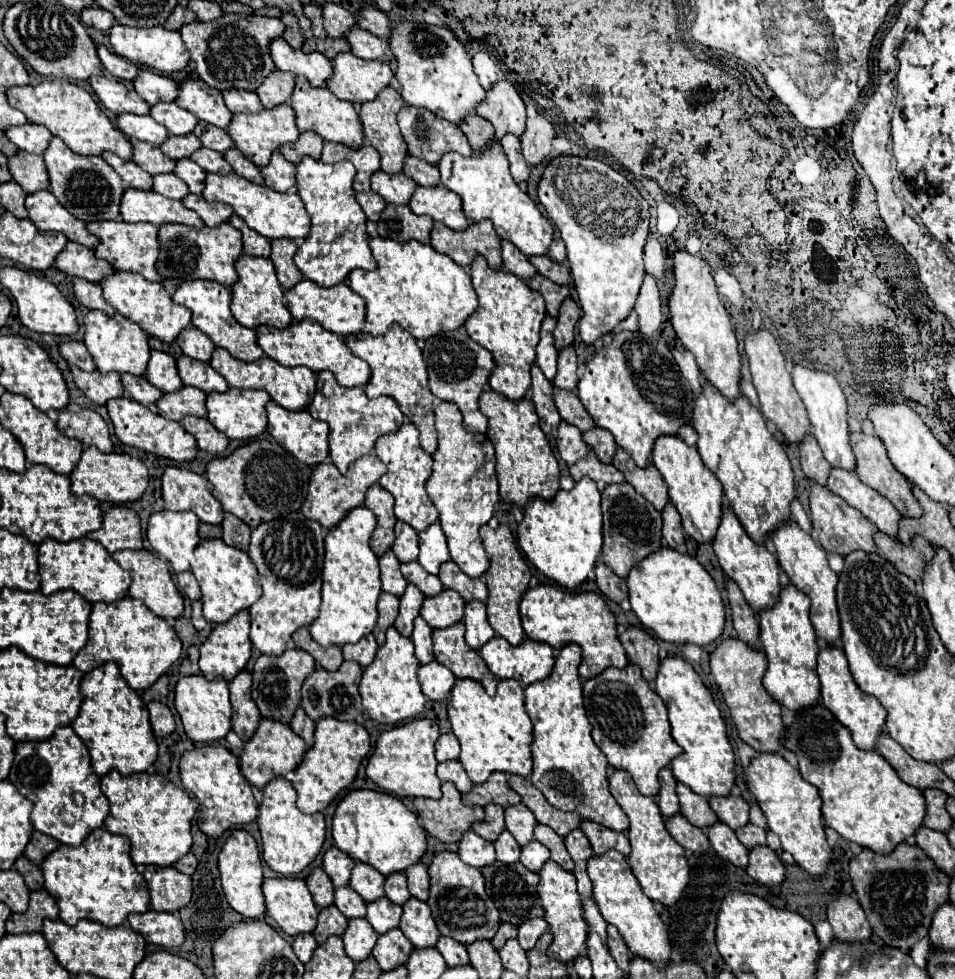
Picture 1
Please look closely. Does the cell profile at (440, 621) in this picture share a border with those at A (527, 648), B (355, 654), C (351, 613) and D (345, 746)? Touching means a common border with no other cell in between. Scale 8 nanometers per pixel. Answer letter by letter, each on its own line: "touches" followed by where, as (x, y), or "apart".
A: apart
B: apart
C: apart
D: apart

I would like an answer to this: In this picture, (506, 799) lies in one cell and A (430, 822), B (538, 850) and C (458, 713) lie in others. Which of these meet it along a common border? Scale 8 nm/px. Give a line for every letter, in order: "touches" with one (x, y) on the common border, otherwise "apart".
A: touches (469, 805)
B: apart
C: touches (491, 774)

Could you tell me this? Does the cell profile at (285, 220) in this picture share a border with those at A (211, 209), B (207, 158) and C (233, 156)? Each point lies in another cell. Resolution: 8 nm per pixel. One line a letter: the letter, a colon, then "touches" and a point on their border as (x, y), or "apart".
A: touches (218, 201)
B: touches (218, 174)
C: touches (246, 178)

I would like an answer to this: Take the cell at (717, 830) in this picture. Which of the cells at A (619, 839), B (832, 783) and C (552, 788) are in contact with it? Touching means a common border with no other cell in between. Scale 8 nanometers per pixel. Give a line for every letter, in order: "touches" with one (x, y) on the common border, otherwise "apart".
A: apart
B: apart
C: apart

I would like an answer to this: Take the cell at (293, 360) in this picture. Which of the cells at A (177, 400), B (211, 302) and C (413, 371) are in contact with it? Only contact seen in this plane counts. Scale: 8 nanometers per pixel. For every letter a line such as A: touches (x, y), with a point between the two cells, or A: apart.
A: apart
B: touches (258, 342)
C: touches (358, 358)

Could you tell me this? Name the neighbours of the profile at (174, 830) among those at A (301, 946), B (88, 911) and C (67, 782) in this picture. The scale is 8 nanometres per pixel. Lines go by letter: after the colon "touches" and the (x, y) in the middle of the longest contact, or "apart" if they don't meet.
A: apart
B: touches (127, 841)
C: touches (107, 800)

